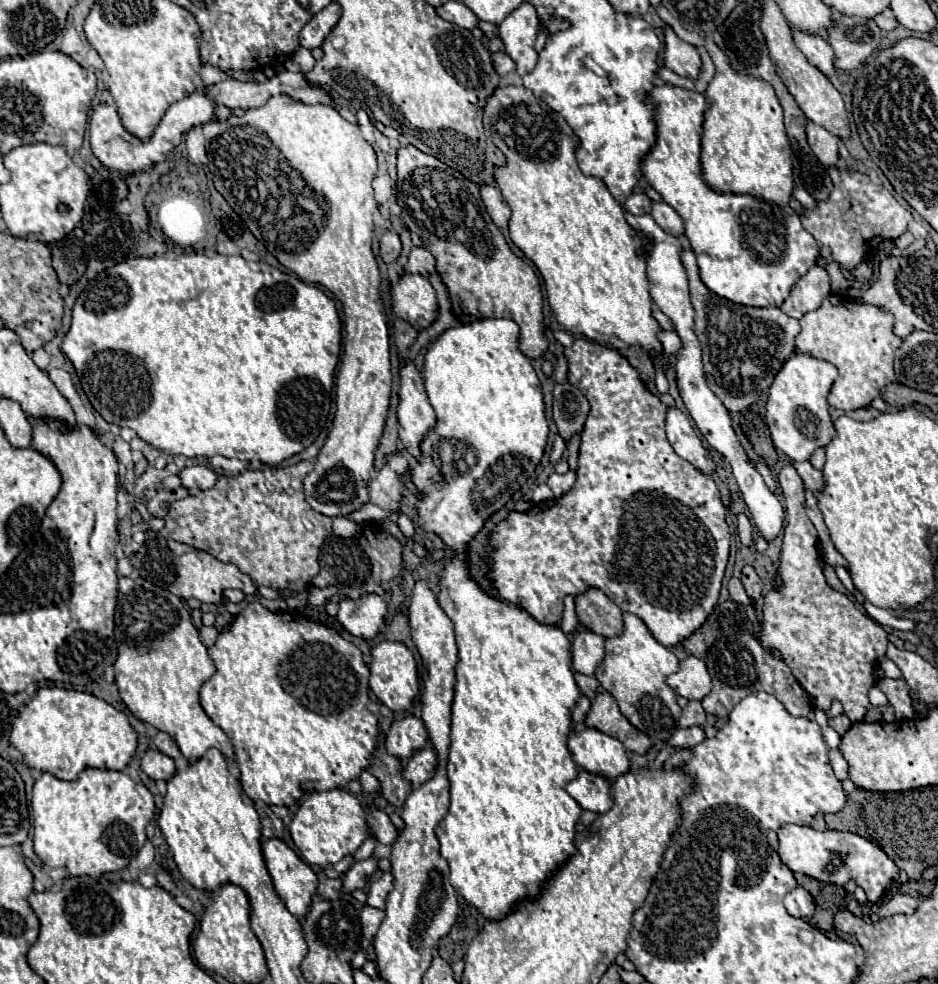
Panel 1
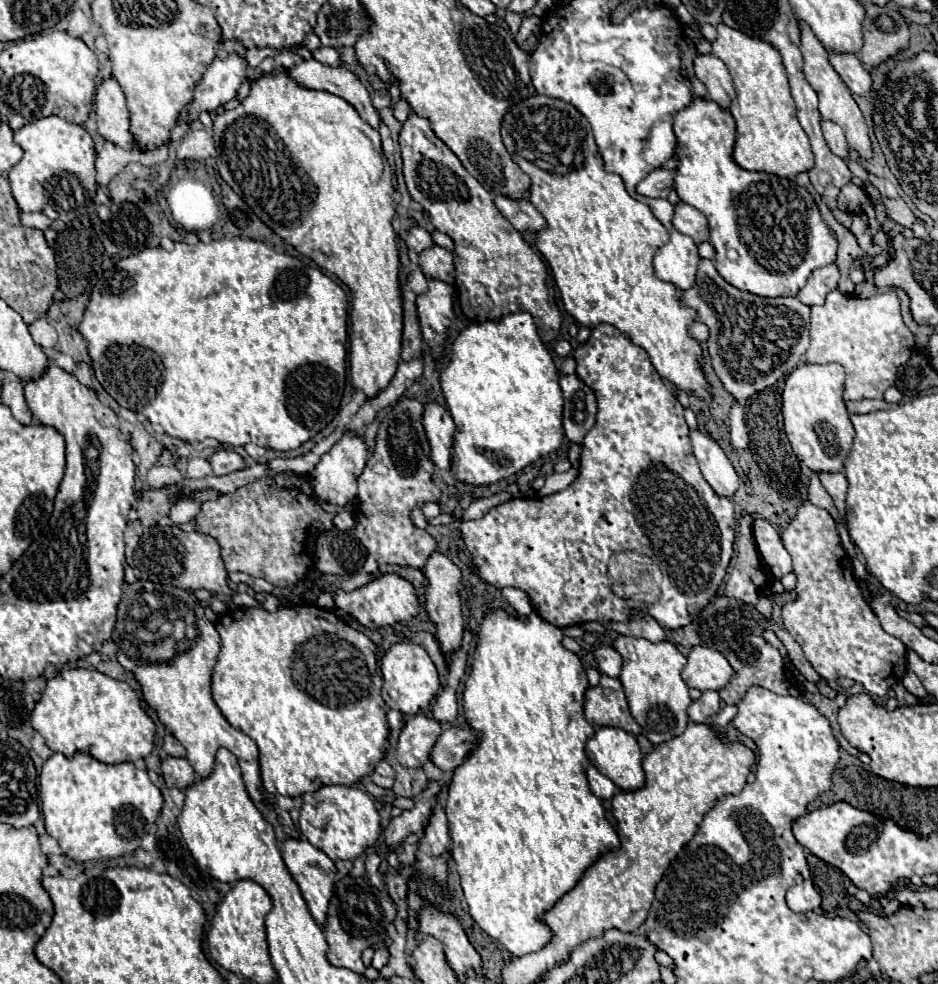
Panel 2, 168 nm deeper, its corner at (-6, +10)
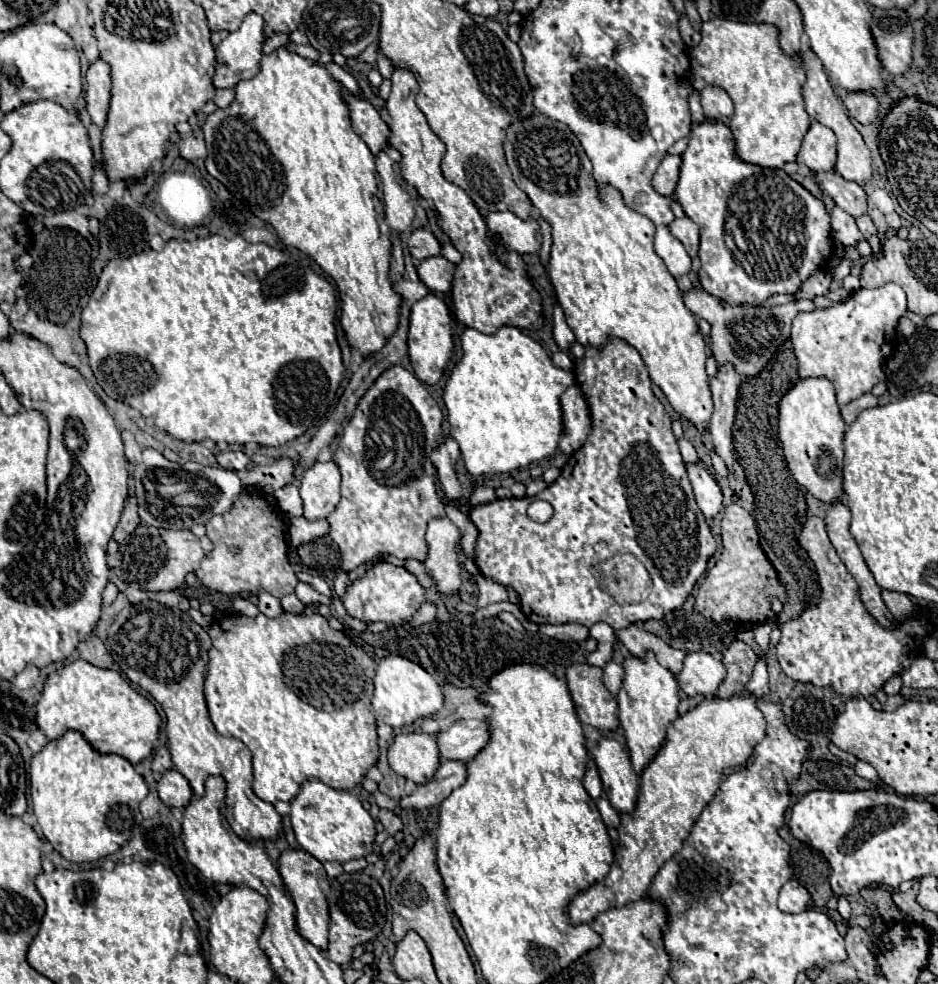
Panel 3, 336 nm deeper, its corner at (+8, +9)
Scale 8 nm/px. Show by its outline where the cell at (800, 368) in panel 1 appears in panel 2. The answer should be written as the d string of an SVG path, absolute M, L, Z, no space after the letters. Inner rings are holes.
M810 365L796 367L782 393L784 429L796 457L814 473L842 473L844 461L850 455L854 441L854 427L850 423L844 399L844 369L842 365Z

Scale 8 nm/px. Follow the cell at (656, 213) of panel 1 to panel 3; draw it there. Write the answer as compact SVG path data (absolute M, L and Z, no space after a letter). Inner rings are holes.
M676 218L672 224L670 224L670 232L672 232L672 236L676 236L682 244L684 244L684 248L686 248L686 252L694 258L696 254L698 254L698 244L700 244L700 234L698 234L698 226L690 220L690 218Z

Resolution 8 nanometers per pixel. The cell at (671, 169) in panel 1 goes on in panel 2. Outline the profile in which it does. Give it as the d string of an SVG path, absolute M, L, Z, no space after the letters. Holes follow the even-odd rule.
M694 97L690 107L678 111L674 131L678 137L676 155L680 157L680 165L676 167L676 193L684 203L708 217L710 245L716 251L714 265L730 285L760 297L794 297L798 289L806 285L806 279L814 269L834 263L838 239L824 223L808 189L798 187L792 181L790 191L790 179L780 179L764 171L746 171L734 161L732 153L736 143L736 123L730 111L720 109L714 101Z

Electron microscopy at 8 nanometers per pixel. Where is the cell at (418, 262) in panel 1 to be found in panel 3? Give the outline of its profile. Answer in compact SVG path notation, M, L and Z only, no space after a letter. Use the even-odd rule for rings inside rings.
M444 256L424 258L418 262L418 276L420 280L432 290L432 292L450 292L452 288L452 276L454 276L454 264L448 262Z

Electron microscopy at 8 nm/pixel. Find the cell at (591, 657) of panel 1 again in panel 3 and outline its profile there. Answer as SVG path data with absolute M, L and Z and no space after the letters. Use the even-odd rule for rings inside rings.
M610 660L610 662L604 666L602 682L604 682L604 686L610 690L610 694L616 696L618 690L620 690L620 686L622 686L622 666Z

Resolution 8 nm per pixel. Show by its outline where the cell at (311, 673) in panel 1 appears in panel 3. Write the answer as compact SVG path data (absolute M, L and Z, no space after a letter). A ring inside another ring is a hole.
M282 612L276 618L268 618L264 614L258 614L256 618L248 618L248 616L232 616L232 626L230 630L224 630L220 626L220 622L216 620L210 628L208 634L212 638L212 648L208 652L208 666L206 666L206 680L204 680L204 694L206 694L206 704L210 706L210 718L216 726L216 730L226 736L232 734L234 738L242 740L246 744L246 748L252 752L252 764L254 764L254 794L266 802L290 802L302 782L306 782L308 778L318 778L324 784L332 786L334 790L350 790L356 784L360 784L368 772L368 768L372 768L378 760L378 736L376 736L376 722L374 722L374 714L370 708L370 698L374 692L372 686L372 678L374 678L374 662L366 656L366 652L356 646L344 632L334 630L326 618L322 618L320 614L288 614Z

